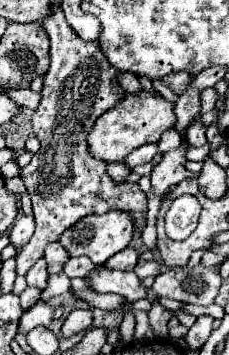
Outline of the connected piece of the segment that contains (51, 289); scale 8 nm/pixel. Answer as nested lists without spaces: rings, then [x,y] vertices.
[[[66,274],[50,275],[47,287],[42,291],[40,300],[48,301],[50,298],[60,295],[71,288],[71,280]]]

